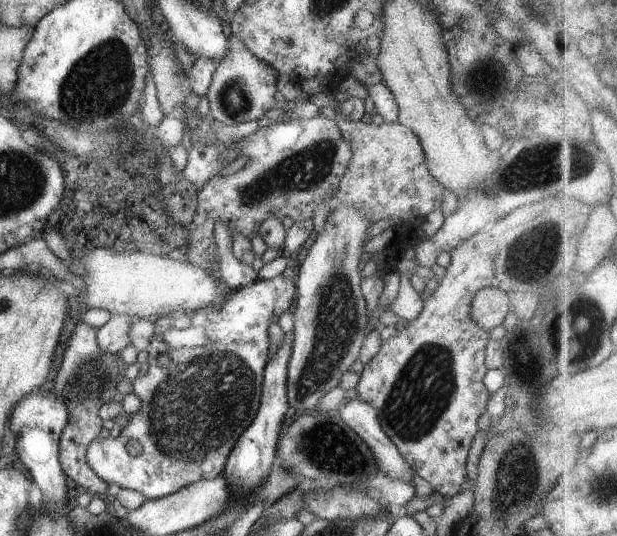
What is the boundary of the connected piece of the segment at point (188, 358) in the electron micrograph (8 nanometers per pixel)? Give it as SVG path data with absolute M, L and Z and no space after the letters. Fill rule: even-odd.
M282 275L277 276L270 280L264 280L257 278L255 283L251 283L247 287L238 289L231 293L227 290L229 295L224 299L224 302L220 305L220 308L215 306L201 308L195 310L193 313L175 313L169 316L160 316L155 319L155 332L152 337L150 345L147 347L148 360L143 366L142 372L133 381L133 393L141 399L141 407L137 412L128 415L128 423L125 427L121 427L119 436L116 438L101 438L99 436L96 440L93 440L86 451L86 460L91 469L101 478L103 481L109 483L116 483L121 488L129 488L139 493L142 493L147 500L161 499L162 497L167 497L172 493L178 492L181 488L191 485L193 482L199 480L210 480L222 475L223 468L225 467L229 452L233 449L237 438L245 431L246 427L251 425L253 418L256 416L257 410L260 406L260 399L262 398L262 377L265 366L267 365L268 359L272 354L272 344L268 336L268 327L271 324L277 324L279 317L283 315L286 311L291 309L293 305L293 299L295 299L295 280L283 279ZM171 329L193 329L195 331L195 339L201 339L203 343L197 345L197 347L170 347L165 344L165 339L163 339L163 333L165 331L171 331ZM163 353L168 353L171 357L169 365L167 367L159 367L157 365L157 357ZM129 439L137 440L141 444L141 455L139 457L133 457L129 455L125 445Z

